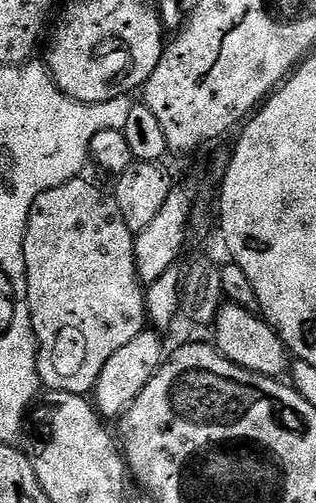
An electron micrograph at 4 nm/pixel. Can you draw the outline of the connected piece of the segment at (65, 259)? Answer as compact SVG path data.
M79 176L51 190L44 190L32 204L24 236L24 264L28 284L28 308L38 341L38 380L47 391L63 390L89 395L104 364L124 344L147 329L146 290L138 276L134 234L124 224L113 193L101 190Z

